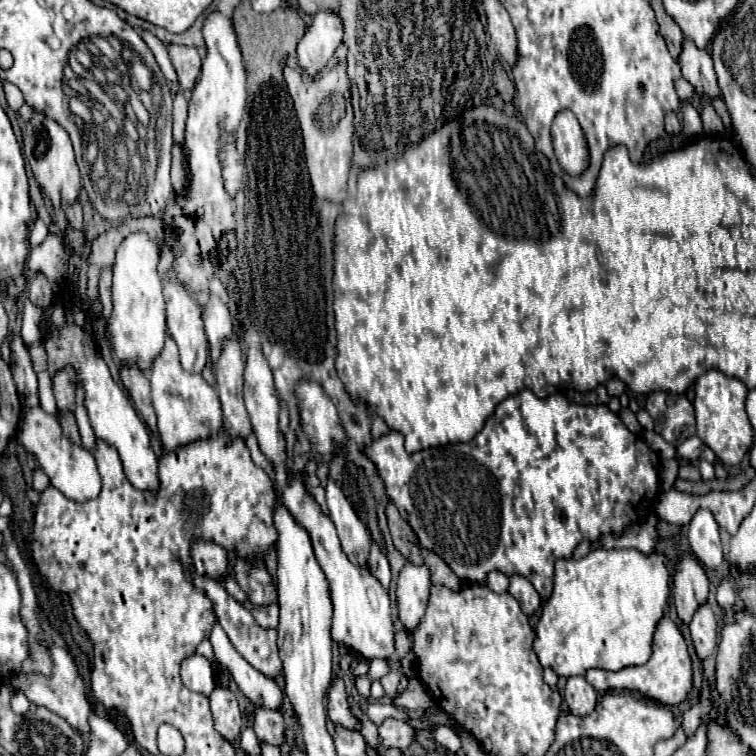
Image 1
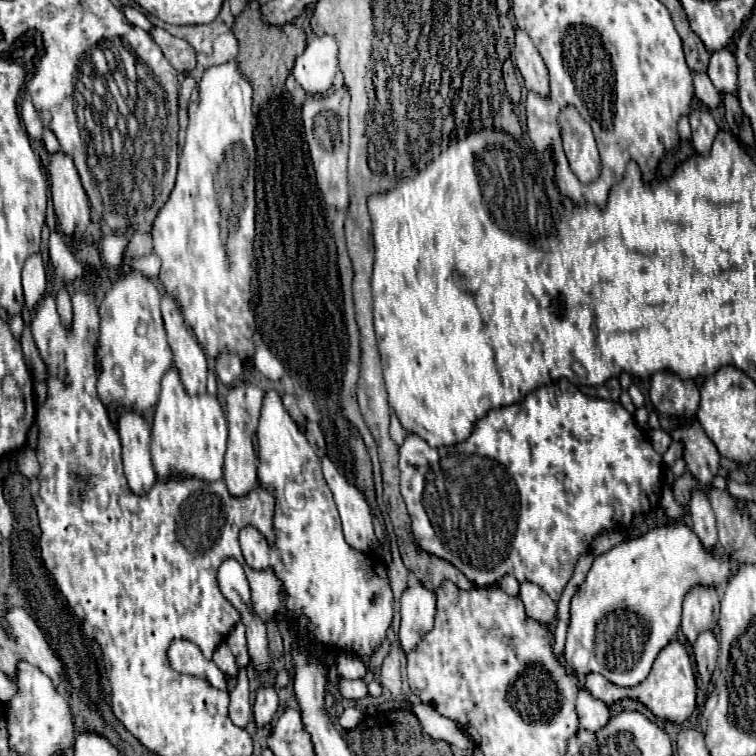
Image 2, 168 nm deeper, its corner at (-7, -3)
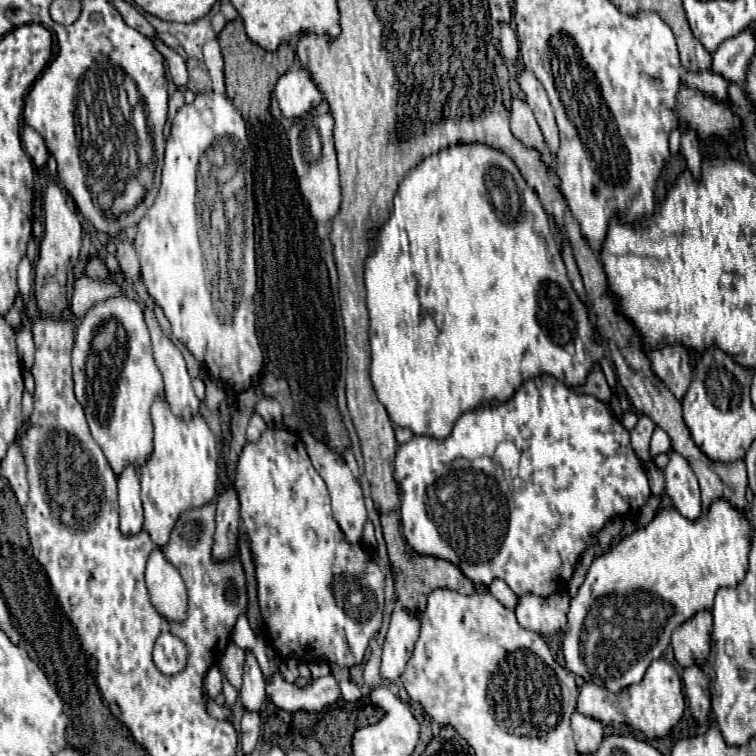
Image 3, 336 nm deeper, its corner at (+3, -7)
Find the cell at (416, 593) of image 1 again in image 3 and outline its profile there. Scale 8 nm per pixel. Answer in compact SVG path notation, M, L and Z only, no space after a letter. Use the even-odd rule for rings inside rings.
M396 607L392 611L390 627L384 641L382 667L380 667L384 679L396 681L402 675L418 635L420 635L420 619L412 615L406 607Z

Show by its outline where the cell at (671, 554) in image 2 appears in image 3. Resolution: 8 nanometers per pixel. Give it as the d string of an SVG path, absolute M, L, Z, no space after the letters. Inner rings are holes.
M716 501L698 519L688 521L676 509L662 509L646 529L638 529L632 535L616 543L608 553L596 557L588 569L584 583L580 585L576 597L570 599L568 623L562 639L562 653L568 671L606 687L612 693L620 693L624 687L640 683L646 667L658 659L668 647L672 629L684 623L700 609L710 609L714 595L720 587L736 587L748 569L750 551L750 523L748 517L734 509L728 501ZM592 615L594 631L594 651L592 663L588 667L584 657L584 623Z

